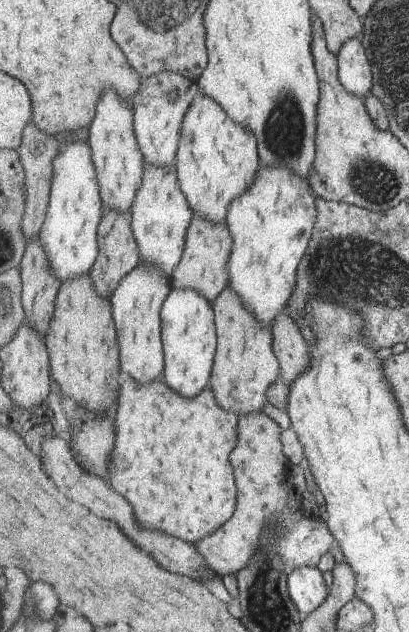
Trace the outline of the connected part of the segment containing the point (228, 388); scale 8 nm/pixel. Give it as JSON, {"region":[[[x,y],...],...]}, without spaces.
{"region":[[[230,285],[214,304],[219,342],[209,385],[225,410],[240,416],[264,412],[269,403],[269,389],[281,377],[281,365],[273,348],[273,328],[264,327]]]}

